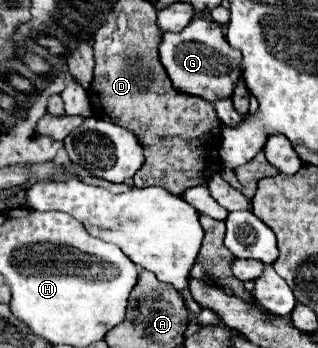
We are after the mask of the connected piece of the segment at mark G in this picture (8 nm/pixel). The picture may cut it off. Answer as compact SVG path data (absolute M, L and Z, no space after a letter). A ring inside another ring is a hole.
M194 18L182 32L166 32L158 46L162 66L176 90L200 96L208 102L232 94L240 78L240 52L230 48L222 28L206 18Z

